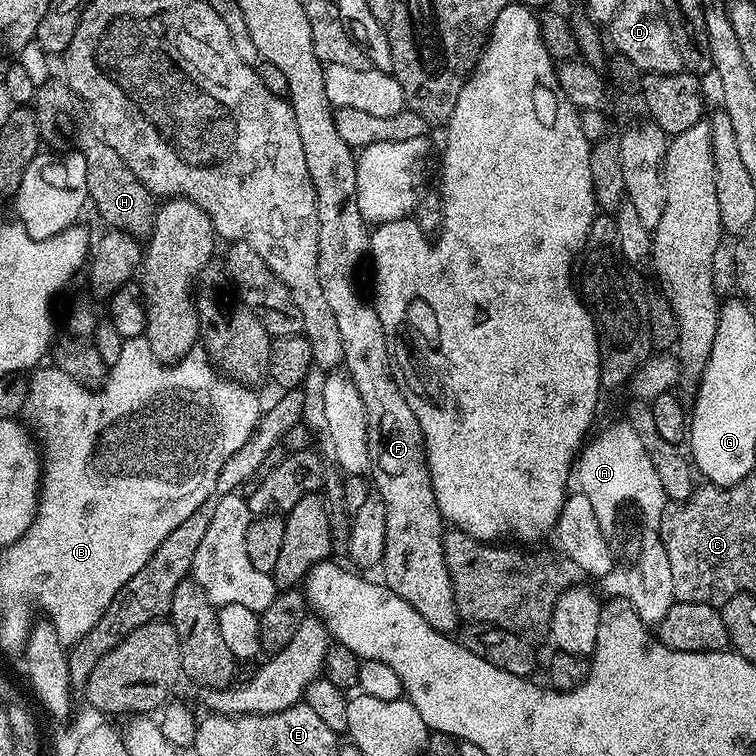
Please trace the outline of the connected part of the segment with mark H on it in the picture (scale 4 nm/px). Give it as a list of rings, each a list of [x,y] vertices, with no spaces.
[[[49,78],[36,89],[34,111],[38,130],[41,137],[52,144],[56,144],[65,136],[71,147],[86,158],[86,186],[88,187],[88,200],[96,207],[96,212],[108,223],[109,229],[117,232],[128,232],[137,238],[147,238],[152,233],[157,197],[153,196],[140,179],[118,158],[118,150],[114,150],[102,139],[94,127],[94,121],[84,103],[83,98],[77,94],[63,79]]]

